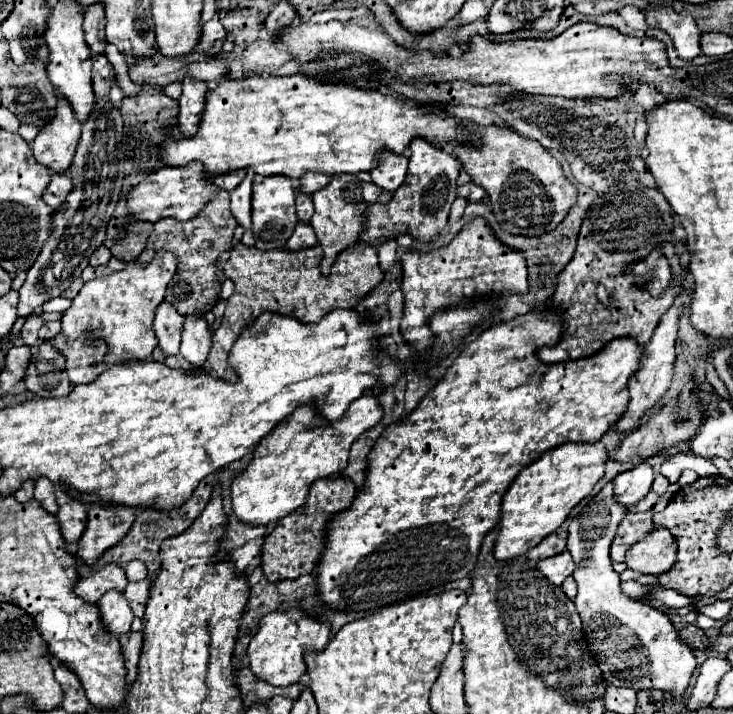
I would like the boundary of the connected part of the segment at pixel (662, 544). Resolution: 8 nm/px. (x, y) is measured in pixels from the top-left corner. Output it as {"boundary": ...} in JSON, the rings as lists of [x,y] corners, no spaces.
{"boundary":[[[653,528],[651,536],[627,550],[625,564],[641,574],[659,576],[673,568],[677,560],[677,542],[667,528]]]}

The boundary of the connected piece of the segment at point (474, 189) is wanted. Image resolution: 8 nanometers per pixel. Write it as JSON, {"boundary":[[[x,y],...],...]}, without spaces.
{"boundary":[[[467,182],[467,184],[459,186],[457,194],[463,196],[465,200],[469,200],[469,202],[479,202],[479,200],[485,198],[485,190],[481,186],[477,186],[475,182]]]}

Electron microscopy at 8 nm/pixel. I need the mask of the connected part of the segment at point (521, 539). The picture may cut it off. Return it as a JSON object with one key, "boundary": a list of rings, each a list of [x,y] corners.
{"boundary":[[[565,442],[547,450],[531,466],[523,468],[513,480],[501,502],[501,520],[499,534],[495,542],[495,560],[509,560],[515,556],[527,554],[535,544],[555,532],[571,508],[579,504],[603,476],[607,462],[607,450],[601,442],[595,444],[575,444]]]}

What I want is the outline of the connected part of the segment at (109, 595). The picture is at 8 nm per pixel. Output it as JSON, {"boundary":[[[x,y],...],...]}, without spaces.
{"boundary":[[[119,590],[105,592],[103,598],[99,600],[99,610],[101,610],[101,616],[103,616],[105,626],[115,636],[131,630],[133,612],[131,612],[131,608],[129,608],[123,592],[119,592]]]}

